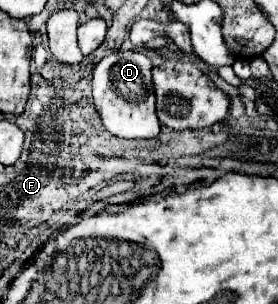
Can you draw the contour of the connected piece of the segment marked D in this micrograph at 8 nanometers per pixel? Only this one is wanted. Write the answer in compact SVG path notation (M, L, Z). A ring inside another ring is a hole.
M114 52L104 56L94 66L92 90L94 106L102 118L104 128L118 138L156 138L160 122L156 116L156 96L152 86L154 62L142 52Z

